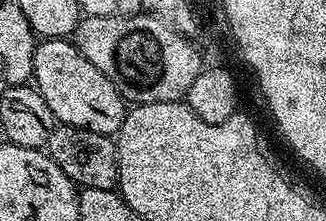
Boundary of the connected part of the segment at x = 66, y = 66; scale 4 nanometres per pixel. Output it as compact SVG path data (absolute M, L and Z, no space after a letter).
M68 38L43 39L34 52L32 78L57 123L109 136L114 136L122 128L126 99L113 79L98 72L98 68L94 68L94 64L82 56L75 41Z

